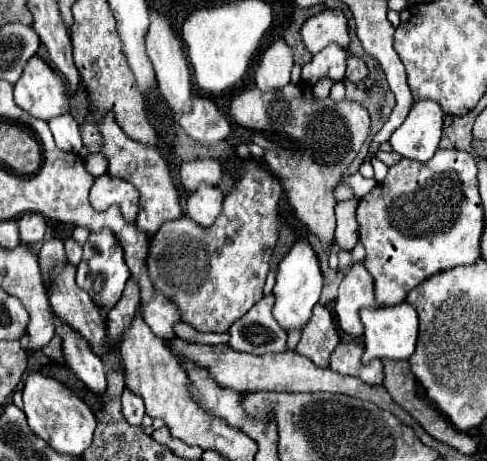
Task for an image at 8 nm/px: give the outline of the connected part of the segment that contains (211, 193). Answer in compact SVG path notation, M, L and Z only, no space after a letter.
M201 184L187 200L187 216L203 228L209 228L223 210L223 192L215 186Z

